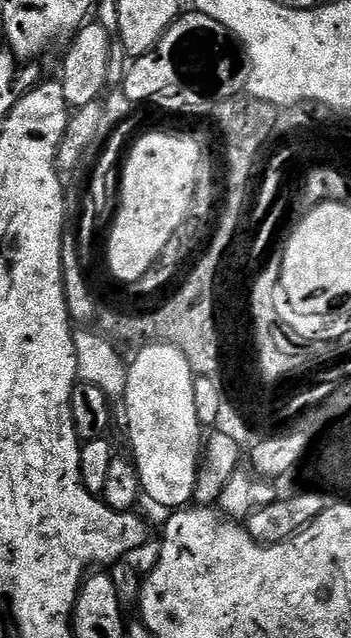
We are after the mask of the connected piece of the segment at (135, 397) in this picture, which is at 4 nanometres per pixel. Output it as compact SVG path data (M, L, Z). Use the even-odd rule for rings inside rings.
M146 343L129 362L126 374L126 425L130 428L130 449L135 468L138 470L141 492L151 497L166 511L177 511L194 501L198 466L204 452L204 427L196 419L194 378L196 376L186 356L174 345Z

